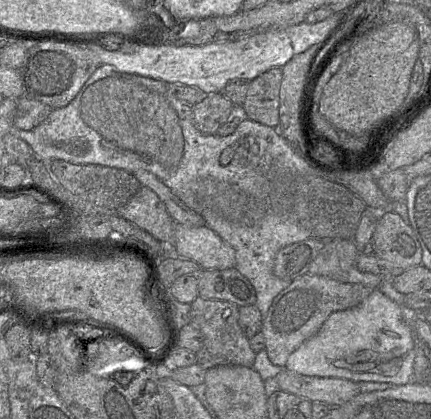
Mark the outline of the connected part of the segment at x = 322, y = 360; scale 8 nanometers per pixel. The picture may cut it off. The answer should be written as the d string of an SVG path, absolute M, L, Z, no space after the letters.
M379 288L359 305L332 313L319 331L287 359L285 369L304 376L408 384L414 379L415 343L402 307Z

